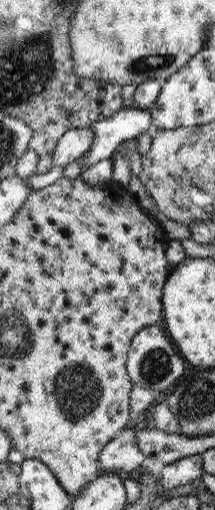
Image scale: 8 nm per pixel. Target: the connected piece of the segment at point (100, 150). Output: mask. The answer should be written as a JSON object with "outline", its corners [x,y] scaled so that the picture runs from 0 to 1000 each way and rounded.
{"outline":[[[591,208],[423,249],[447,259],[447,273],[437,288],[386,304],[400,331],[456,324],[484,312],[521,310],[577,278],[633,273],[684,257],[716,257],[721,237],[702,214]]]}

